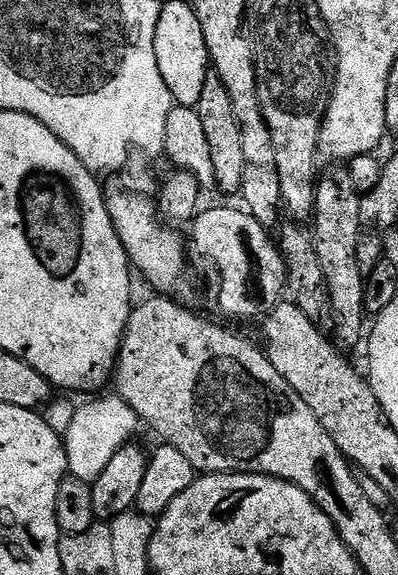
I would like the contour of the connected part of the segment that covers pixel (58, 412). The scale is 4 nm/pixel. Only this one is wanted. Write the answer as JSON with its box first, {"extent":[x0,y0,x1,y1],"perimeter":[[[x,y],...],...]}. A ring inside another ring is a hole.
{"extent":[45,397,138,480],"perimeter":[[[119,397],[96,399],[85,407],[75,409],[68,401],[53,400],[45,410],[45,422],[50,424],[57,435],[63,436],[64,452],[68,455],[68,470],[77,479],[96,480],[120,450],[129,446],[132,434],[138,428],[134,409]]]}

